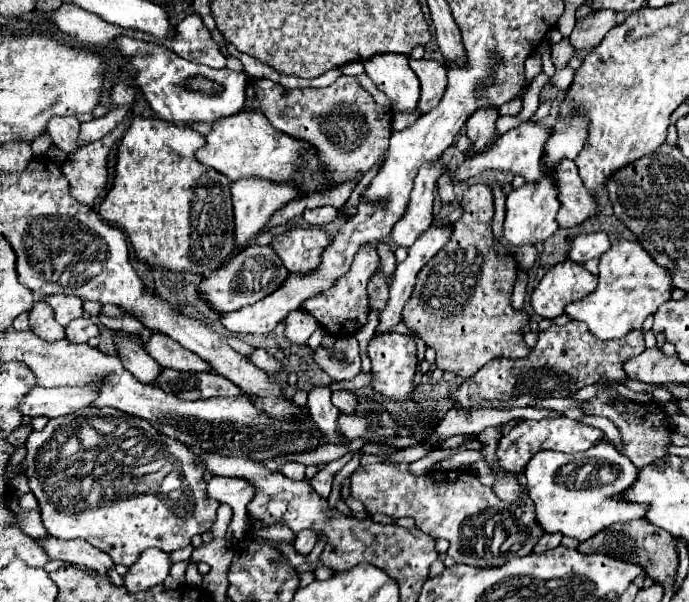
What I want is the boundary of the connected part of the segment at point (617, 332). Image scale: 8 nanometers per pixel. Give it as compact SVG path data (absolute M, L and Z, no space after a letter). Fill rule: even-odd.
M620 240L616 246L612 246L608 252L602 254L598 280L600 280L598 288L592 294L584 296L582 300L570 302L564 308L564 314L570 320L586 322L592 334L598 336L600 340L612 340L626 336L628 330L640 330L638 322L644 322L646 316L654 314L660 304L670 300L672 292L670 272L654 264L654 258L638 242L630 240ZM630 312L634 312L636 318L630 316Z

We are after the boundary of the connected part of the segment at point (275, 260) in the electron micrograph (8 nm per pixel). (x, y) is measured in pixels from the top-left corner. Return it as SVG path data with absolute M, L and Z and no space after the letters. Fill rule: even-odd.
M248 244L248 248L236 252L222 268L214 270L208 278L200 282L198 294L204 298L216 312L228 314L234 310L240 310L244 306L250 306L268 294L272 294L276 288L282 286L286 280L288 270L284 268L282 260L270 246L260 246L260 244Z

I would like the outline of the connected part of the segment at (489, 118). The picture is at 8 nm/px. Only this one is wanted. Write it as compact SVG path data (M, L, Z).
M492 106L480 108L468 118L468 122L466 122L468 138L474 142L474 146L468 154L482 150L492 140L494 128L496 128L496 118L498 118L498 112Z

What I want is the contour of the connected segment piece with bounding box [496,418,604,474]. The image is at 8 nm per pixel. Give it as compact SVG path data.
M570 418L520 420L518 424L514 424L506 432L506 436L502 436L496 451L498 464L512 474L520 474L526 468L528 460L540 450L558 450L558 452L564 452L564 454L576 454L576 452L582 452L582 450L588 450L590 446L594 446L594 442L602 436L604 434L598 428L584 426L584 424L580 424L576 420L570 420Z

